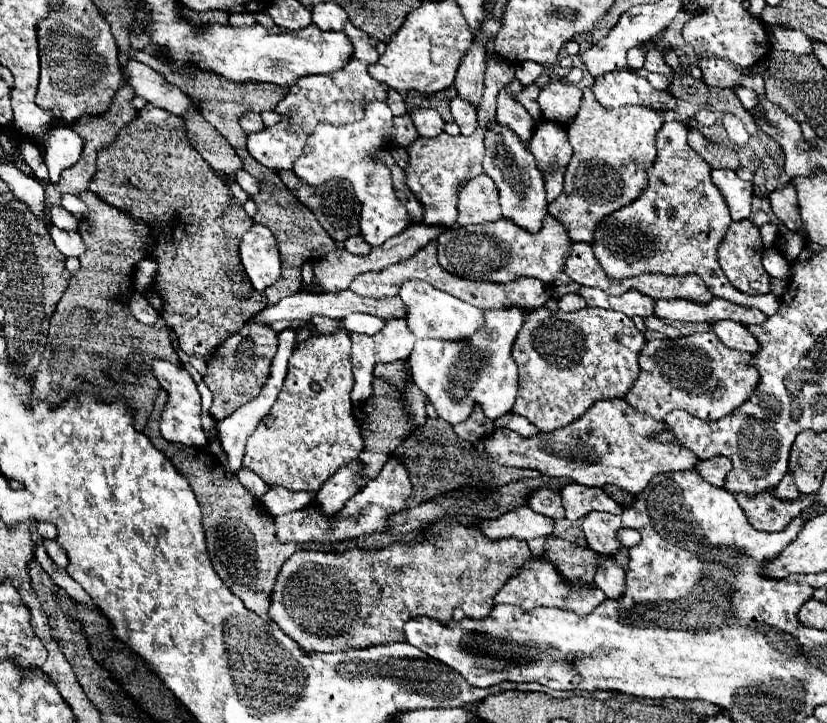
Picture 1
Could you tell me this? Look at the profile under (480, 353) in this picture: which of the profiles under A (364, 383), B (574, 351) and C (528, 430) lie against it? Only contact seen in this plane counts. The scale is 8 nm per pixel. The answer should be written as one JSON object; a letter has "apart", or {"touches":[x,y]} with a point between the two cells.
{"A":{"touches":[411,350]},"B":{"touches":[515,362]},"C":{"touches":[502,415]}}

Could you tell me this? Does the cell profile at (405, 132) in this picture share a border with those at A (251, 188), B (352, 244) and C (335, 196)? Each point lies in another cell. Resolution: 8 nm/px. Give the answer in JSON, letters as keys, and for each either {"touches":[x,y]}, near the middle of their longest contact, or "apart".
{"A":"apart","B":"apart","C":"apart"}

